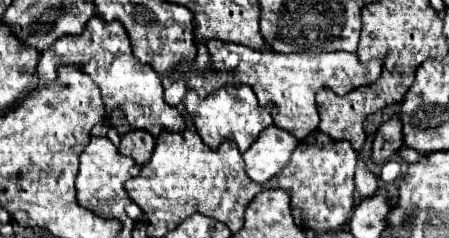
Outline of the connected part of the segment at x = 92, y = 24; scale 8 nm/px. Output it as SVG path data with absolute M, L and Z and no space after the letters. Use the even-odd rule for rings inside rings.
M93 16L81 34L65 34L59 38L59 42L53 42L53 46L41 54L37 74L43 80L55 80L57 68L63 64L77 64L83 72L89 64L89 76L101 88L105 114L111 114L111 110L123 110L123 116L131 128L143 128L153 136L159 136L163 130L187 128L179 110L163 100L161 78L155 74L155 70L151 70L151 66L143 66L133 56L127 32L119 22L103 22L101 18ZM55 50L59 50L59 54Z

